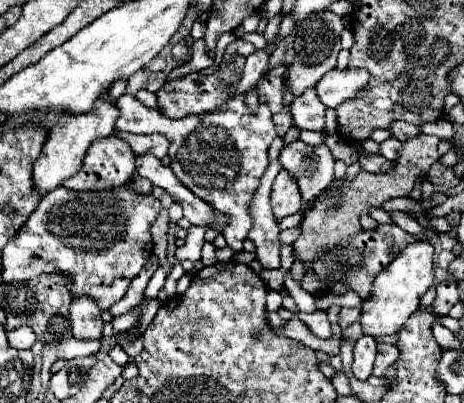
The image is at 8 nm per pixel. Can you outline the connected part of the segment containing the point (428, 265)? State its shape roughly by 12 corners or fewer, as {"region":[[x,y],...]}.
{"region":[[407,245],[373,281],[361,329],[397,333],[433,285],[433,245]]}

